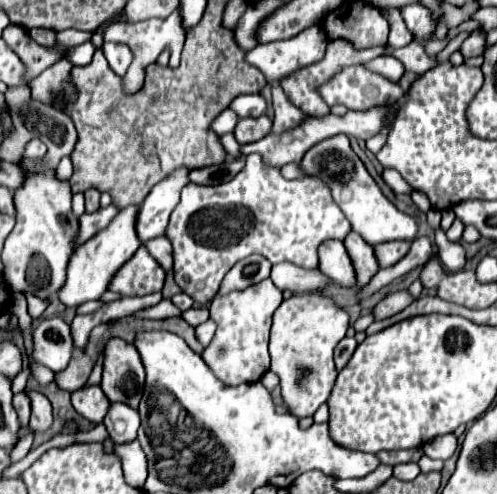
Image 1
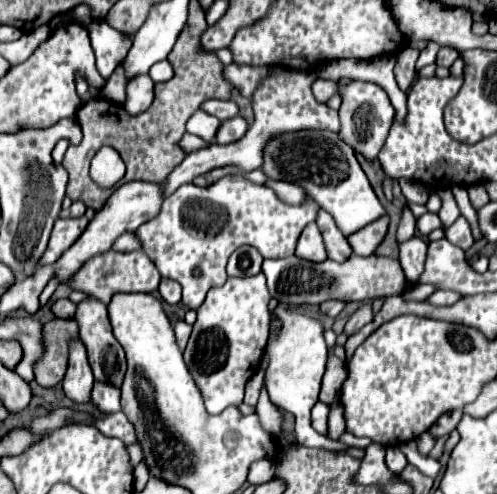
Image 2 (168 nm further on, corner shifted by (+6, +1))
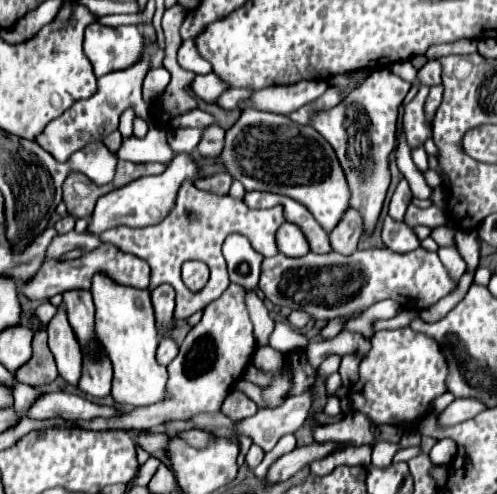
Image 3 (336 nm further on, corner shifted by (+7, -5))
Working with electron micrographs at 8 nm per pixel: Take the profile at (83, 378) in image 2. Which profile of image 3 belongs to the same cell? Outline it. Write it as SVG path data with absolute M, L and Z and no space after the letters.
M58 308L48 322L48 346L56 358L60 376L76 386L82 370L82 350L72 326L68 324L64 308Z

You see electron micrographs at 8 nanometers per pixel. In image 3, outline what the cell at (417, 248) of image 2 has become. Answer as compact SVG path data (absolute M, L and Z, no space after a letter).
M386 216L386 220L384 220L382 240L384 240L386 248L390 248L394 252L412 252L420 246L420 240L416 238L414 230L408 228L404 222L392 220L390 216Z

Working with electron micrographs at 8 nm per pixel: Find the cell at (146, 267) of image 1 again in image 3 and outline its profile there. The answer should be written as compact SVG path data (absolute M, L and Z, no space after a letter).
M100 244L96 250L84 252L80 258L76 260L58 260L58 258L46 258L44 266L40 266L40 270L36 272L36 278L32 278L32 282L22 282L18 284L18 290L30 298L30 300L48 300L54 294L62 294L64 290L72 290L72 288L90 288L90 278L94 272L106 272L112 280L126 284L126 286L134 286L134 288L148 288L148 278L150 278L150 266L146 260L122 252L120 248L116 248L114 244Z

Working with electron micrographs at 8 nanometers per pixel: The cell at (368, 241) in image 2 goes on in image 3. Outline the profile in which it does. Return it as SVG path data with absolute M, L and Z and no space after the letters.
M348 208L344 212L344 218L340 218L340 222L328 232L332 250L346 256L356 250L360 236L362 236L362 216L352 208Z

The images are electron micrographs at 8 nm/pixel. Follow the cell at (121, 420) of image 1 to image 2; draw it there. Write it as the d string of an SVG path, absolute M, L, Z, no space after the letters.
M95 382L91 400L95 408L99 408L105 414L115 414L121 412L121 390L111 386L111 384L99 384Z

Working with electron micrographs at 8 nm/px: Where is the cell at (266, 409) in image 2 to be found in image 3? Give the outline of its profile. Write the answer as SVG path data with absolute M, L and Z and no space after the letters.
M286 434L286 436L282 436L276 447L272 448L270 452L266 452L266 456L264 456L264 460L260 462L260 466L254 470L254 474L257 478L263 478L266 476L266 472L268 472L268 468L272 466L272 462L278 458L278 456L282 456L282 454L286 454L286 452L292 452L294 448L297 446L297 441L294 434Z

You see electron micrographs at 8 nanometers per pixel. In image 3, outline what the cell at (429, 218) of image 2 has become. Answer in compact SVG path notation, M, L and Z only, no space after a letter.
M438 226L432 230L432 238L436 240L438 246L454 246L456 244L454 234L456 234L456 230L450 226Z

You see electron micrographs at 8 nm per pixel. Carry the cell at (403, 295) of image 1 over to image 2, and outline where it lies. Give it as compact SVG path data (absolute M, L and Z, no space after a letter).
M367 302L367 304L363 304L363 306L349 318L349 322L347 322L347 326L345 326L345 332L347 332L347 334L353 334L353 332L357 332L359 328L363 328L365 324L369 324L371 320L373 320L373 304Z

